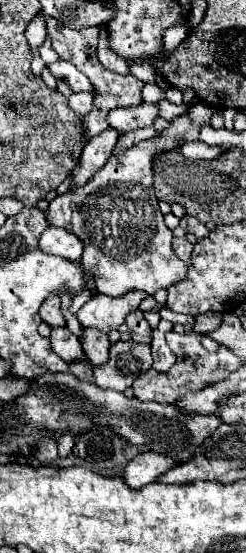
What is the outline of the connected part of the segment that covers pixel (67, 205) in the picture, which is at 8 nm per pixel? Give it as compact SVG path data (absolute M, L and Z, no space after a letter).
M198 102L186 114L176 116L170 122L170 126L166 130L162 130L156 138L144 140L120 156L110 156L108 162L102 166L102 170L98 170L98 174L94 174L94 178L90 178L90 182L86 182L86 186L60 194L46 208L46 218L52 226L66 228L68 232L76 234L82 240L84 252L82 252L80 264L94 278L96 292L102 292L108 296L120 296L130 290L144 290L146 294L152 296L156 290L168 288L186 276L186 264L180 258L176 258L176 254L172 252L172 232L164 224L164 216L158 208L158 198L154 194L154 184L152 184L152 178L154 178L152 168L154 168L154 160L164 150L176 150L184 142L198 140L200 124L210 122L212 114L214 114L214 110L210 106Z

